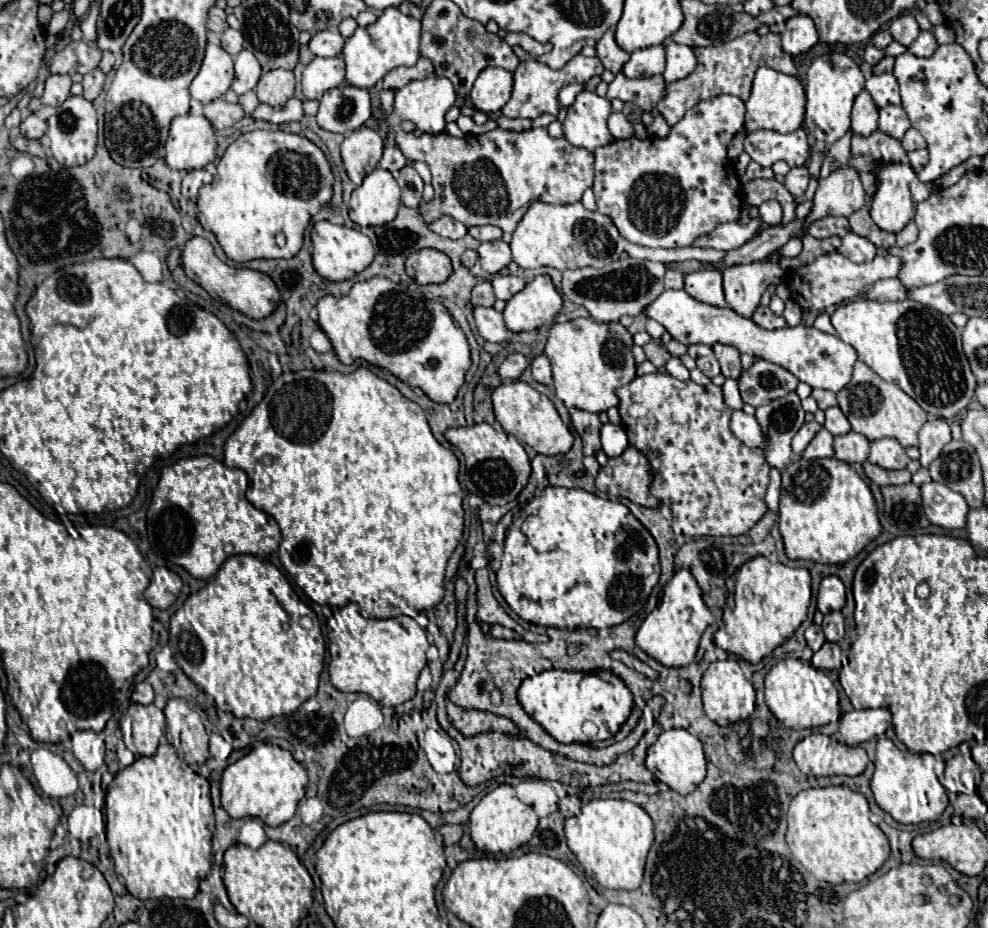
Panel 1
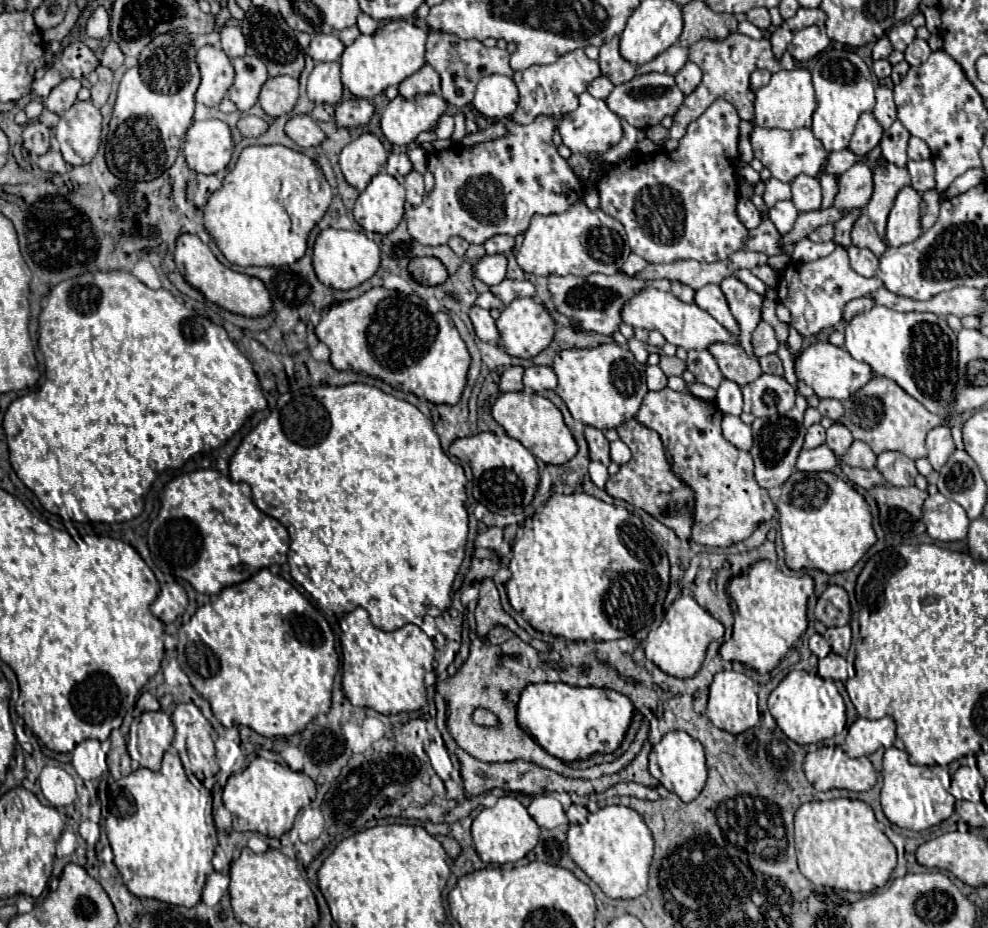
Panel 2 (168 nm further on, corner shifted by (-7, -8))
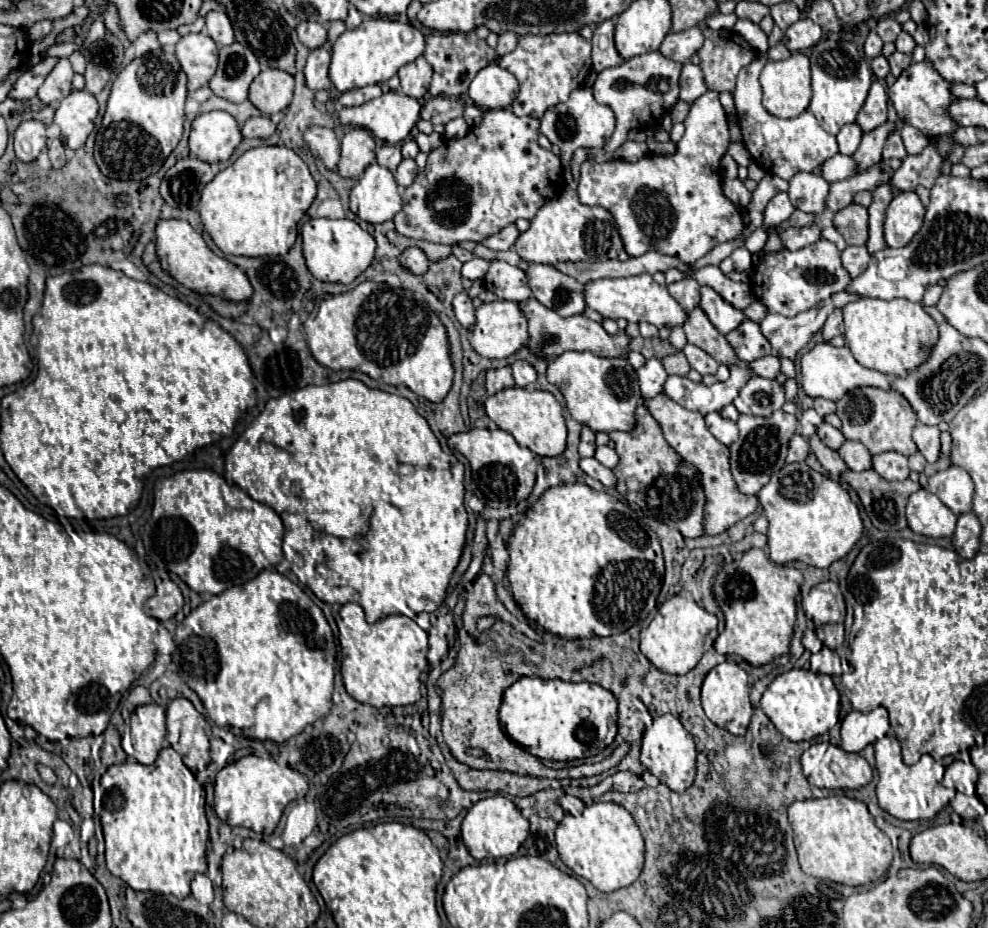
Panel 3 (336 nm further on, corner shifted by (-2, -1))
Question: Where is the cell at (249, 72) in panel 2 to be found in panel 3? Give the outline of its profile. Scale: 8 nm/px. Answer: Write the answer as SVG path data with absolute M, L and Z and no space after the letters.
M240 43L220 47L220 61L214 77L208 81L208 87L214 95L242 103L248 99L248 87L254 77L260 73L260 63L254 53Z

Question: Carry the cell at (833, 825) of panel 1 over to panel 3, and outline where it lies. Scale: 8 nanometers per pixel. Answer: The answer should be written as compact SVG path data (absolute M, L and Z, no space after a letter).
M832 795L826 799L796 801L788 807L800 867L806 875L858 887L878 881L892 863L892 845L884 831L874 825L862 801Z

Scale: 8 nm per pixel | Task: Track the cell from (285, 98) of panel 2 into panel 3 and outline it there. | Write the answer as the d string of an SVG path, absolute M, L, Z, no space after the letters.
M264 69L250 85L250 103L264 115L284 111L292 101L294 77L282 69Z

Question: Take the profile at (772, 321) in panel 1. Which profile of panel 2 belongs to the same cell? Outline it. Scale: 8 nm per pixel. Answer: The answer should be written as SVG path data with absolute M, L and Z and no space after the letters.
M759 322L759 326L755 328L755 336L753 336L753 350L755 350L755 356L765 356L765 354L773 354L777 352L777 336L775 336L775 330L771 324L767 322Z

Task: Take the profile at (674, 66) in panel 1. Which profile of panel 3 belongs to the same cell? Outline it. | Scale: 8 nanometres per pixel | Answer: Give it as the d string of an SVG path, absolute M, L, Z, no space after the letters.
M684 63L682 65L682 75L680 75L680 99L684 103L692 105L706 91L708 91L708 87L704 83L702 69L694 63Z

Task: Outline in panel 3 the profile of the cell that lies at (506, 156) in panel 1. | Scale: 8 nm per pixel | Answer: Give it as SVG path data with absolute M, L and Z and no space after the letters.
M492 109L484 113L482 123L472 127L466 137L444 141L432 149L424 173L420 171L414 183L402 191L404 207L394 217L396 231L410 239L426 239L442 245L462 241L482 243L520 217L532 219L546 201L556 197L564 183L560 159L538 145L538 125L540 121L534 117L516 117L510 109Z

